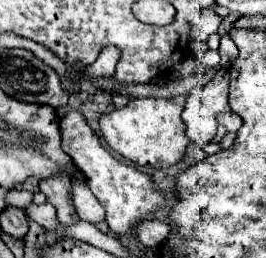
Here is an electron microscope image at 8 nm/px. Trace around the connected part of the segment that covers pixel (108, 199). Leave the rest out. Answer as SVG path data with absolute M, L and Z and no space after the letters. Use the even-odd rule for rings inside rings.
M70 109L60 121L60 129L62 129L62 149L72 157L74 165L86 175L88 187L92 187L94 197L98 197L100 205L104 205L106 221L108 221L112 233L116 233L116 235L126 235L126 233L134 235L134 225L138 221L142 221L144 215L148 215L154 209L160 209L160 207L166 205L162 193L154 187L152 179L146 173L140 173L138 169L116 161L100 145L98 135L88 127L88 123L82 117L80 111Z

